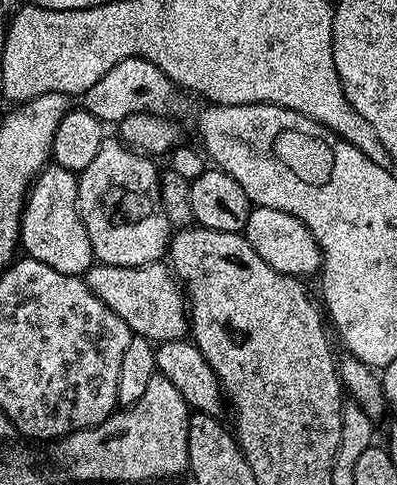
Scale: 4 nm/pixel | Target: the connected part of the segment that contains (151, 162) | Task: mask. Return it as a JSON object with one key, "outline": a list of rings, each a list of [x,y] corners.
{"outline":[[[115,137],[104,138],[97,157],[85,170],[78,172],[79,216],[89,233],[91,248],[96,260],[114,267],[140,267],[160,262],[168,254],[173,228],[161,209],[159,192],[160,168],[155,168],[156,160],[131,150],[126,143]]]}

